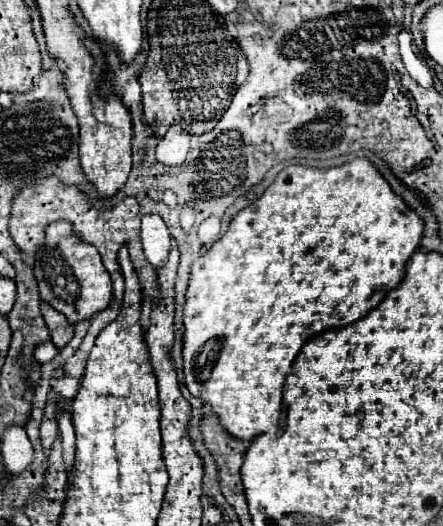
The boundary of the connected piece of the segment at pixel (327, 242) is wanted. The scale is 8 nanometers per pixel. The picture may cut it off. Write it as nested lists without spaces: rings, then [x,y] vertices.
[[[356,158],[342,166],[332,166],[332,168],[310,168],[302,164],[284,168],[256,202],[252,202],[250,206],[246,206],[234,216],[226,234],[202,258],[198,258],[192,264],[192,278],[186,292],[186,308],[184,308],[184,326],[186,326],[184,376],[186,376],[188,390],[194,396],[208,402],[214,414],[220,418],[222,426],[240,440],[248,442],[254,436],[262,434],[264,430],[276,426],[280,422],[284,382],[304,342],[322,330],[348,326],[364,318],[368,312],[372,312],[374,306],[378,306],[386,298],[386,294],[404,280],[406,264],[412,258],[412,254],[420,248],[422,234],[424,234],[424,220],[408,206],[408,202],[402,196],[398,196],[392,190],[392,186],[386,182],[380,170],[368,158]]]

